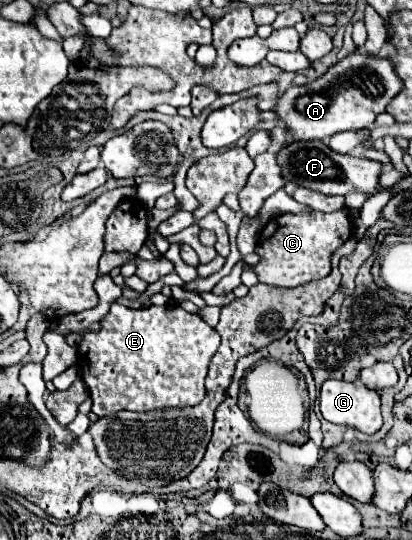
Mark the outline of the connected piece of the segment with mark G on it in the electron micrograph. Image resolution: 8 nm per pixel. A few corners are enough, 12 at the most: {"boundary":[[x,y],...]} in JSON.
{"boundary":[[329,378],[321,414],[365,434],[381,428],[379,392]]}

